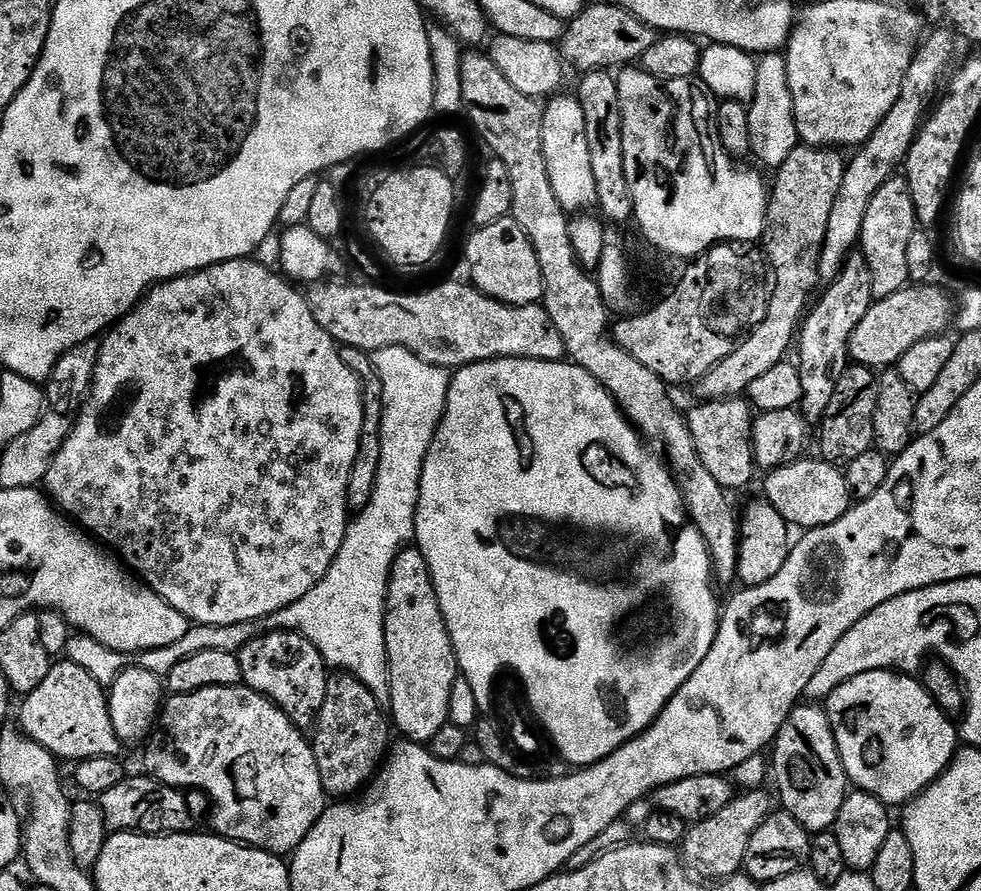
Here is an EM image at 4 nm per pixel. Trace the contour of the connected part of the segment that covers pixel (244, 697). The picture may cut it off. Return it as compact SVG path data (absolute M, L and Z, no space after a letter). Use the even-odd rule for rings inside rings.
M237 686L234 688L207 688L198 690L190 694L181 696L169 695L163 701L159 712L159 719L155 723L155 729L146 741L144 752L144 764L147 775L153 776L155 780L161 780L163 784L169 784L171 788L181 790L195 790L204 793L209 801L214 805L210 812L211 831L215 835L224 837L225 840L232 840L235 844L242 844L249 848L257 848L263 852L273 852L275 856L287 857L296 851L296 847L310 834L310 830L322 818L326 807L326 795L322 786L322 778L318 774L318 762L314 758L314 750L309 737L301 729L293 726L290 718L277 704L250 690L247 686Z

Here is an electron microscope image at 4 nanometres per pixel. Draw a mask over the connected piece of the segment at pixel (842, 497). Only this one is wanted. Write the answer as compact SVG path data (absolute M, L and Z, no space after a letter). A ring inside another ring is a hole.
M801 458L793 464L773 468L765 475L768 477L764 480L763 495L793 529L807 530L830 526L838 522L838 518L845 516L854 503L848 477L841 469L819 458L808 459Z

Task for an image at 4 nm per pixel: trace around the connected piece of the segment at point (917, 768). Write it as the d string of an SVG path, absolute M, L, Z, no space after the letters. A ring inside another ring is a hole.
M887 668L858 674L828 695L826 711L849 781L859 791L868 792L889 806L907 805L948 769L958 751L958 728L955 723L952 725L953 717L941 710L923 683L912 674L897 674Z

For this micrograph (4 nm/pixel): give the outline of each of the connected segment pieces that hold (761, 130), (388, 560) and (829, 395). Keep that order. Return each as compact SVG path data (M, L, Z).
M765 52L757 59L758 90L754 90L754 98L748 105L751 155L757 156L769 170L780 168L800 144L798 126L794 122L794 98L786 74L787 61L787 55L780 52Z
M386 346L382 350L371 353L374 366L378 370L378 378L382 378L382 463L378 465L378 478L374 486L374 494L364 511L355 513L349 523L348 533L342 542L342 550L334 558L330 570L306 594L306 598L298 598L298 602L290 602L286 610L278 610L270 614L265 620L251 620L250 622L234 622L234 626L210 626L197 624L189 627L188 632L174 646L162 646L158 650L137 652L119 652L110 650L110 646L102 646L94 638L83 634L73 634L70 642L66 642L64 656L74 666L82 666L94 677L94 682L101 684L104 689L112 687L118 677L133 664L142 670L166 678L182 658L190 658L190 654L202 654L202 650L226 650L240 653L254 638L264 635L265 632L297 632L302 634L322 654L329 669L349 672L358 678L374 694L381 706L391 705L390 676L388 675L388 655L386 654L386 638L384 637L384 607L388 601L388 579L396 561L396 555L404 551L405 547L413 543L416 534L416 511L420 497L420 483L422 482L422 466L426 462L426 454L434 442L434 434L444 420L444 412L448 409L448 391L452 385L452 376L449 369L439 368L430 362L424 362L410 350L402 346Z
M855 251L844 263L838 278L823 289L825 292L811 305L798 333L798 367L802 378L802 398L799 407L809 421L816 422L824 417L836 393L838 378L850 366L848 347L850 334L854 334L858 322L866 318L866 310L874 302L874 285L870 283L870 266L860 251Z

